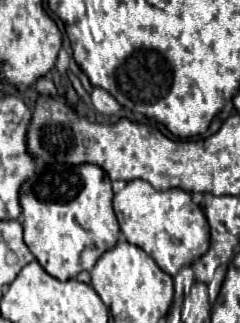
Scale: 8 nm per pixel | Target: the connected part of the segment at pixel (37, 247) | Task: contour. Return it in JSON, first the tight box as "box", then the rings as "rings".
{"box":[22,164,120,278],"rings":[[[96,164],[46,166],[22,184],[24,242],[50,276],[76,278],[82,270],[92,270],[96,260],[116,246],[120,226],[112,210],[112,196],[110,178]]]}

